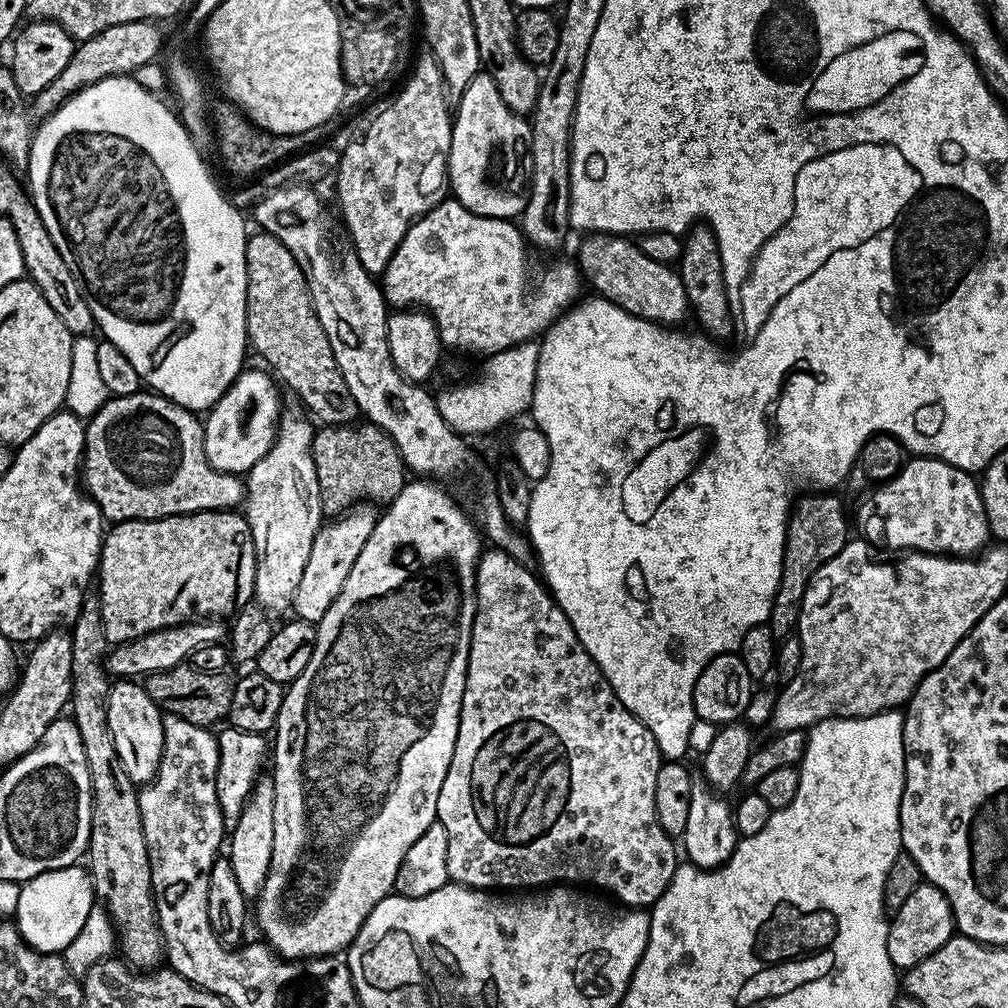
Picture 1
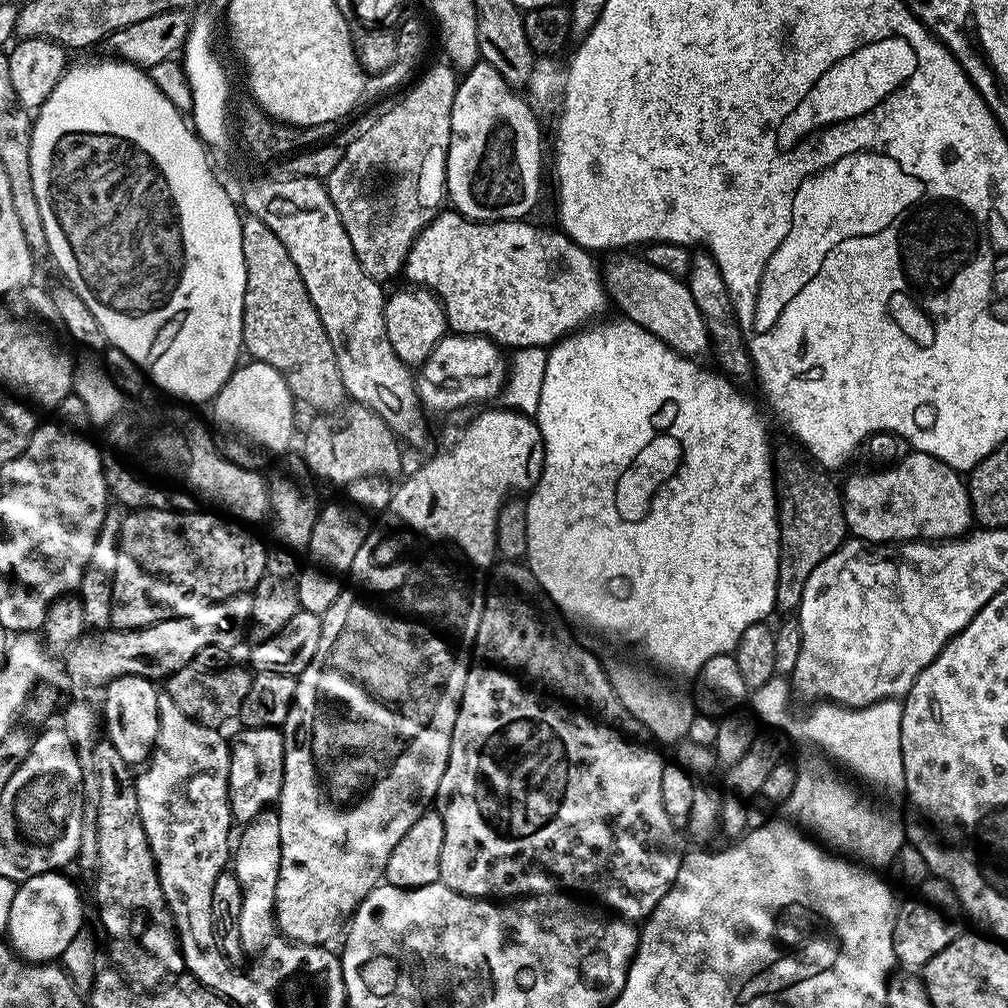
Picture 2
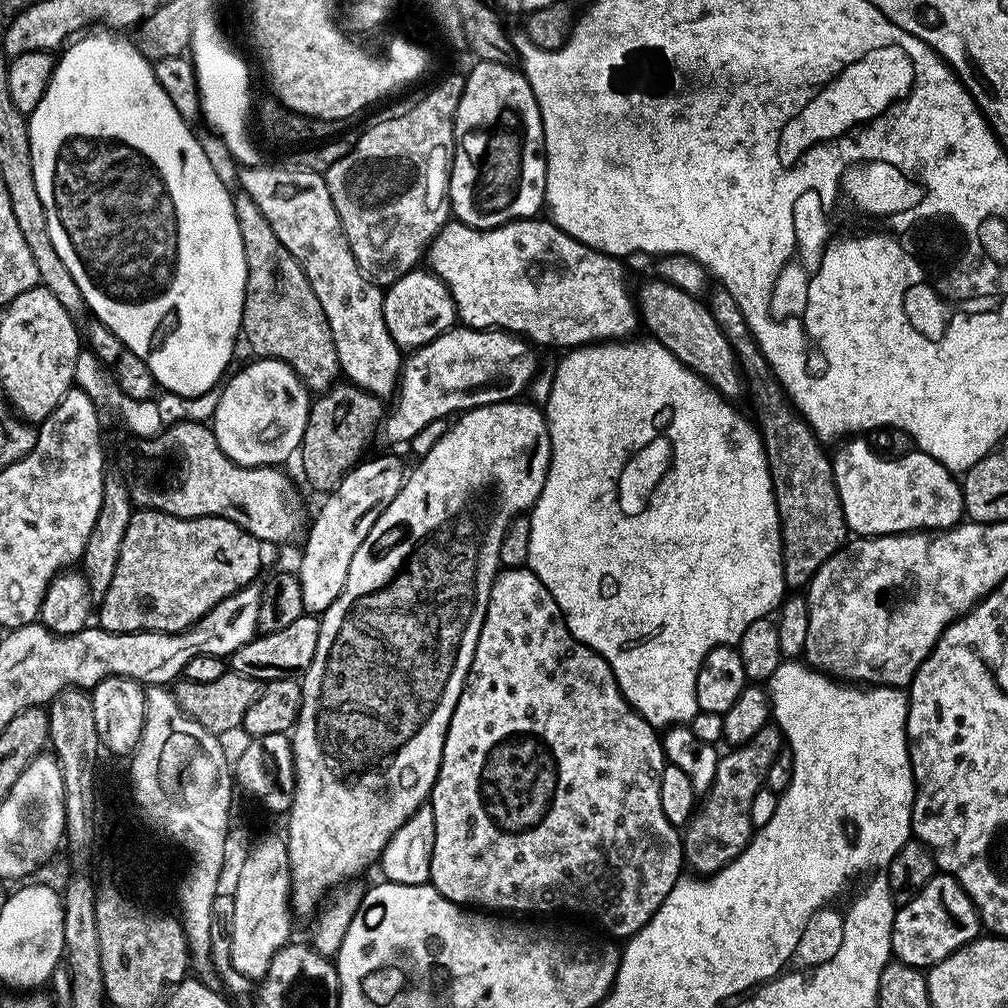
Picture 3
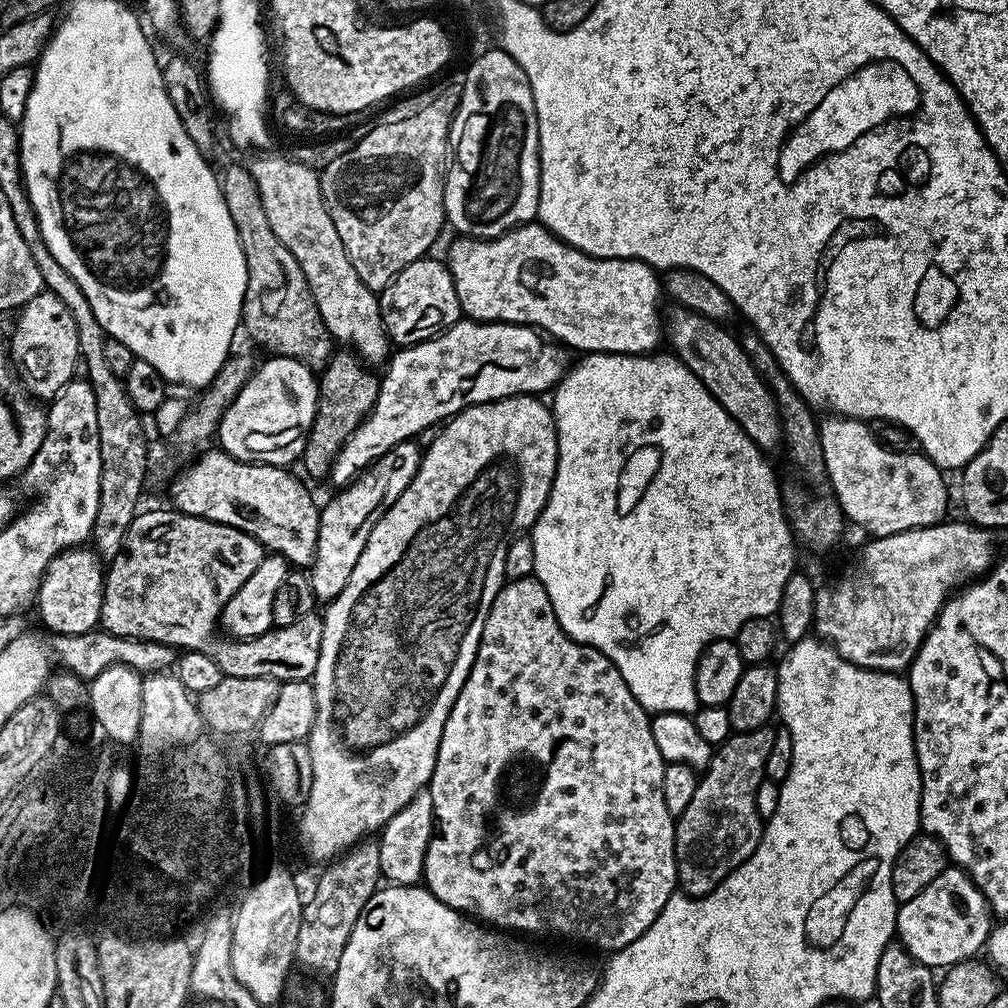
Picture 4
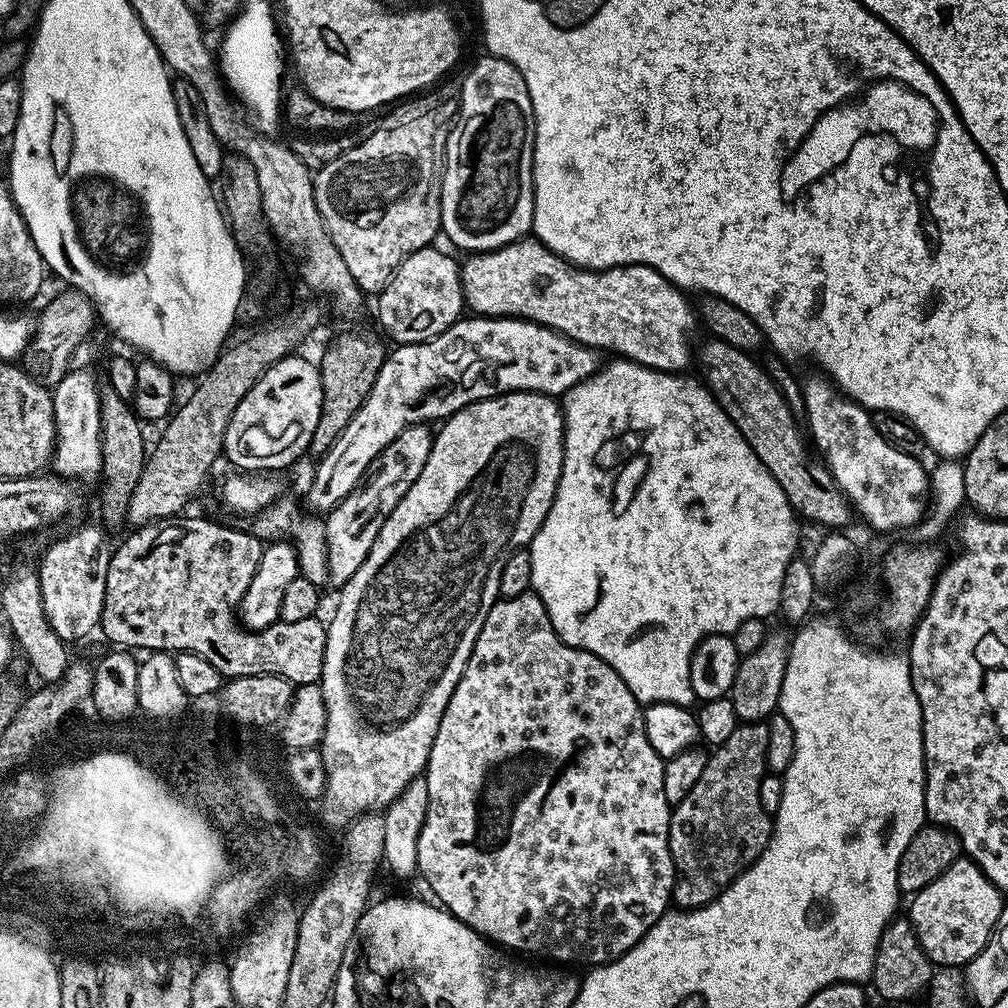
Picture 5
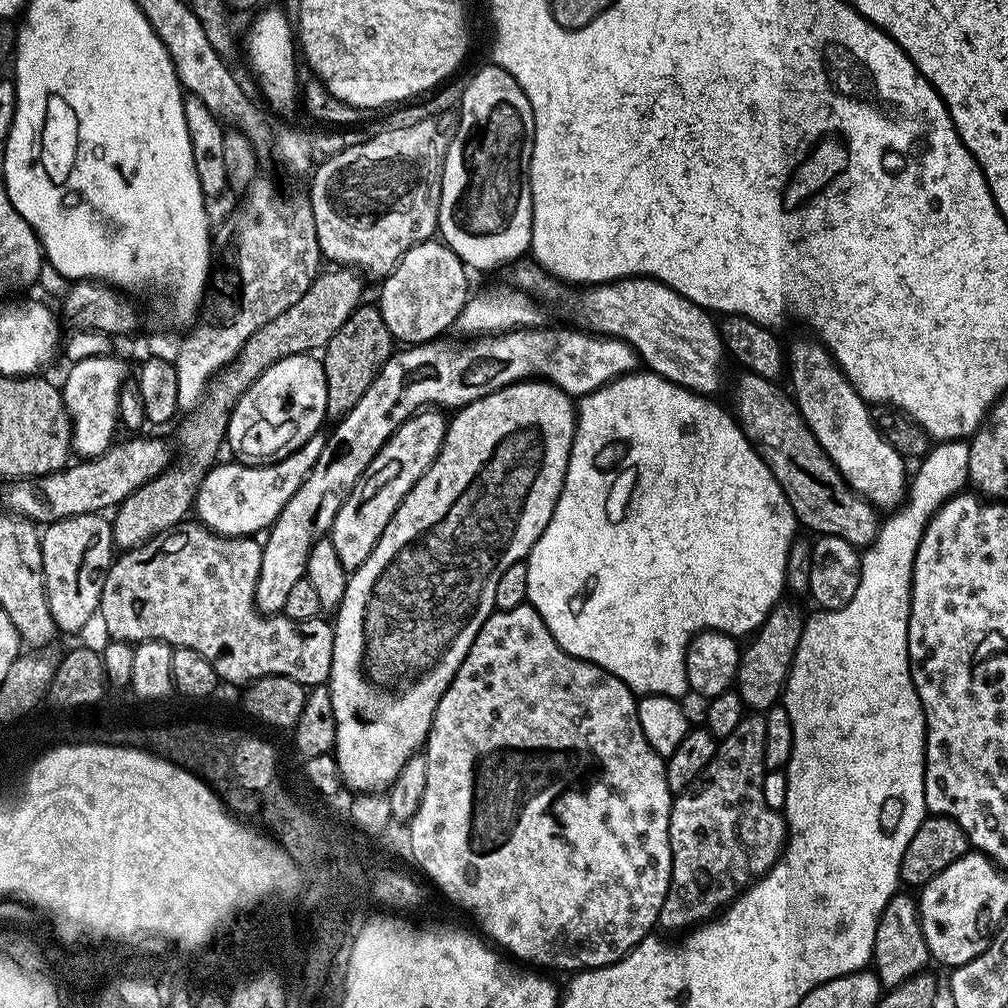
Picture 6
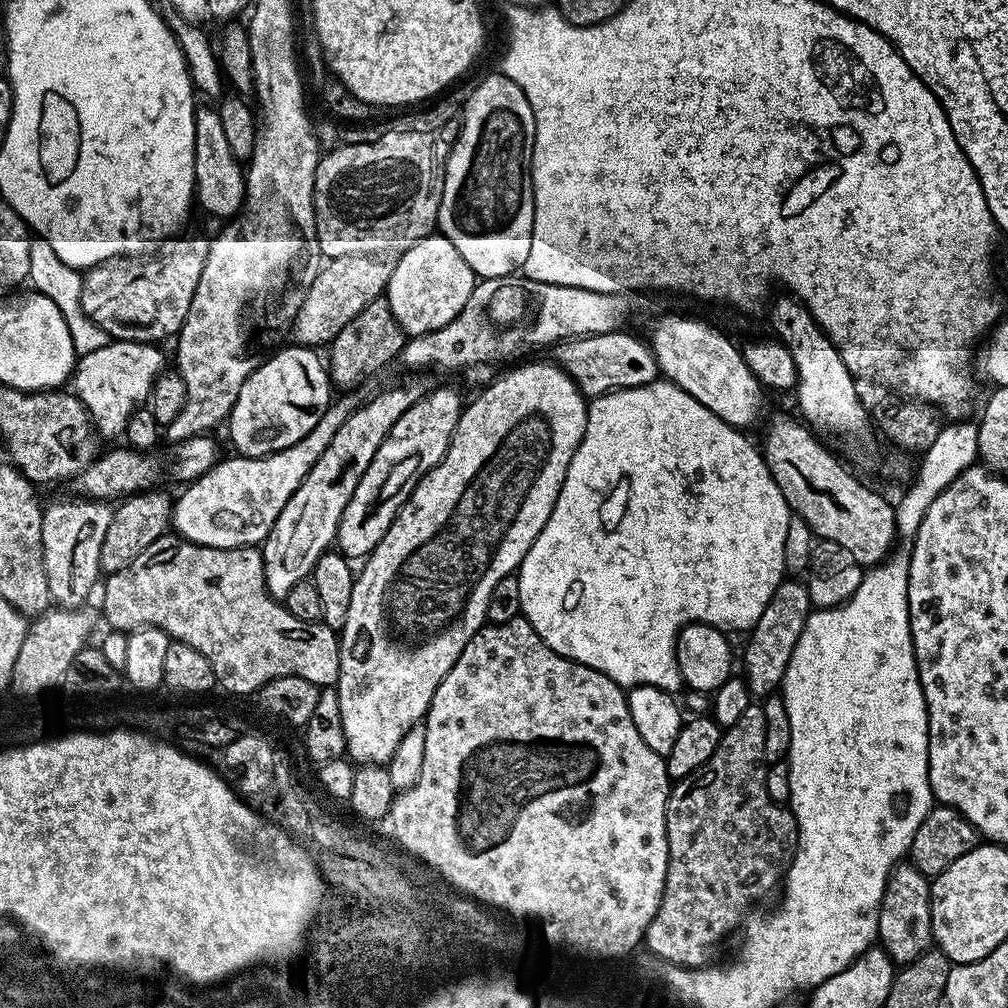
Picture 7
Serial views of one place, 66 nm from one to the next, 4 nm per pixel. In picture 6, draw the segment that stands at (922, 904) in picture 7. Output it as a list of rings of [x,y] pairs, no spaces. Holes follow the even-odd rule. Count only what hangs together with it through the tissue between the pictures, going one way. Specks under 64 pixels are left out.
[[[900,890],[890,898],[890,902],[886,902],[880,915],[878,930],[874,930],[872,964],[885,989],[897,988],[903,980],[909,980],[929,967],[926,934],[922,934],[920,905],[915,895],[907,896],[904,890]]]

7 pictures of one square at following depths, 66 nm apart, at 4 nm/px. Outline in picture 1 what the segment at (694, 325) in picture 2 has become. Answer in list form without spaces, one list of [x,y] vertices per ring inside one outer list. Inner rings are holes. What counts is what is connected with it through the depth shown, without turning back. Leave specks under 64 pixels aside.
[[[588,234],[583,237],[580,244],[580,260],[578,267],[582,273],[583,279],[593,284],[595,291],[603,296],[605,300],[614,302],[622,310],[634,314],[643,320],[653,320],[655,324],[665,326],[676,326],[680,319],[689,315],[690,309],[686,290],[680,281],[679,271],[675,267],[654,262],[654,258],[646,258],[642,254],[639,243],[623,236],[609,236],[607,234]]]

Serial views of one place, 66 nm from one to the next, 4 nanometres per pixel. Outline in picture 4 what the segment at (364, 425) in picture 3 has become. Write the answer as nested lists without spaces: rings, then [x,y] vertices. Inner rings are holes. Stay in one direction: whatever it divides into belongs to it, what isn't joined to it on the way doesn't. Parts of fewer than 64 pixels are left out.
[[[351,350],[333,351],[328,364],[318,376],[318,395],[316,398],[316,413],[314,422],[308,431],[304,443],[302,465],[313,476],[320,480],[332,471],[332,462],[342,450],[342,446],[350,438],[362,421],[367,420],[374,402],[378,398],[380,376],[369,365],[365,364]]]

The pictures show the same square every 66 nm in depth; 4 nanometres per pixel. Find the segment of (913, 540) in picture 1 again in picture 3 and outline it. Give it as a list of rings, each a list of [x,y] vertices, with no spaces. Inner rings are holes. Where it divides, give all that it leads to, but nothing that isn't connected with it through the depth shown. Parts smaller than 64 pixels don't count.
[[[848,438],[839,445],[840,453],[831,457],[832,469],[834,470],[834,482],[838,490],[838,498],[842,502],[842,514],[848,523],[849,533],[855,534],[860,538],[875,538],[878,536],[903,536],[909,532],[927,532],[929,530],[943,530],[945,528],[954,528],[961,523],[964,511],[964,489],[961,481],[946,466],[942,466],[930,454],[913,450],[907,452],[905,456],[895,458],[882,458],[880,453],[872,447],[871,443],[864,438]]]

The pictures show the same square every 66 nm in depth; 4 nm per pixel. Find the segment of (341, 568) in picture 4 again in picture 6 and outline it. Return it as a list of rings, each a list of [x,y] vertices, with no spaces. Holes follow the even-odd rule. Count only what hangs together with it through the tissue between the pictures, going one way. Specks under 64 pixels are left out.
[[[421,410],[410,416],[388,441],[374,454],[370,466],[358,478],[358,482],[350,490],[350,494],[342,502],[330,529],[330,539],[334,551],[338,554],[338,562],[346,570],[355,570],[370,558],[370,550],[382,538],[382,530],[394,518],[398,506],[410,494],[410,490],[422,478],[422,474],[434,462],[440,453],[442,442],[446,438],[448,420],[440,410]]]

